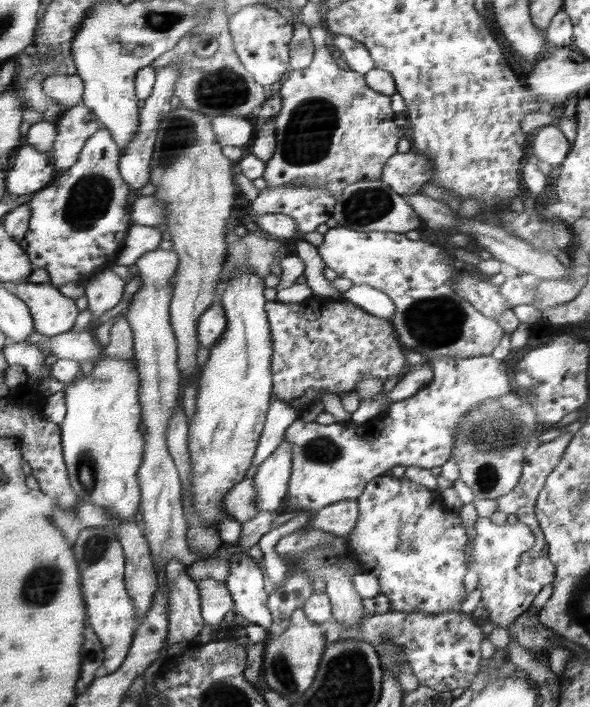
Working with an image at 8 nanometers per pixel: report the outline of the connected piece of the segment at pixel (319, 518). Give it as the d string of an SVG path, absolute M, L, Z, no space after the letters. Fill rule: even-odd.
M357 499L341 500L313 513L308 527L331 532L347 540L348 534L358 522L359 506Z

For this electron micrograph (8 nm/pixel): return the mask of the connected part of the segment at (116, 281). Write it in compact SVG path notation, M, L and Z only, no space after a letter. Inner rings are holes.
M112 267L96 271L84 283L85 295L88 299L87 308L92 313L92 319L100 317L102 313L114 308L120 302L126 285L126 279L112 271Z

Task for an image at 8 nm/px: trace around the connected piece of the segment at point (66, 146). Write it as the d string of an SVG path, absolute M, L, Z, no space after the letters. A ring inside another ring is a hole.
M81 102L67 108L56 121L58 136L54 140L50 160L56 175L66 172L80 156L84 143L100 129L98 117Z

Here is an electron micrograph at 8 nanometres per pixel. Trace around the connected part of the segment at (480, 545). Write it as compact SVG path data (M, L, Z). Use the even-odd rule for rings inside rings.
M478 517L471 532L473 536L469 543L471 552L468 568L478 574L477 589L482 592L481 602L488 612L488 621L498 628L508 627L508 624L512 624L522 612L530 608L536 594L555 580L555 563L542 556L530 564L522 562L522 555L535 545L535 533L526 523L518 520L511 519L498 525L490 521L490 518Z

